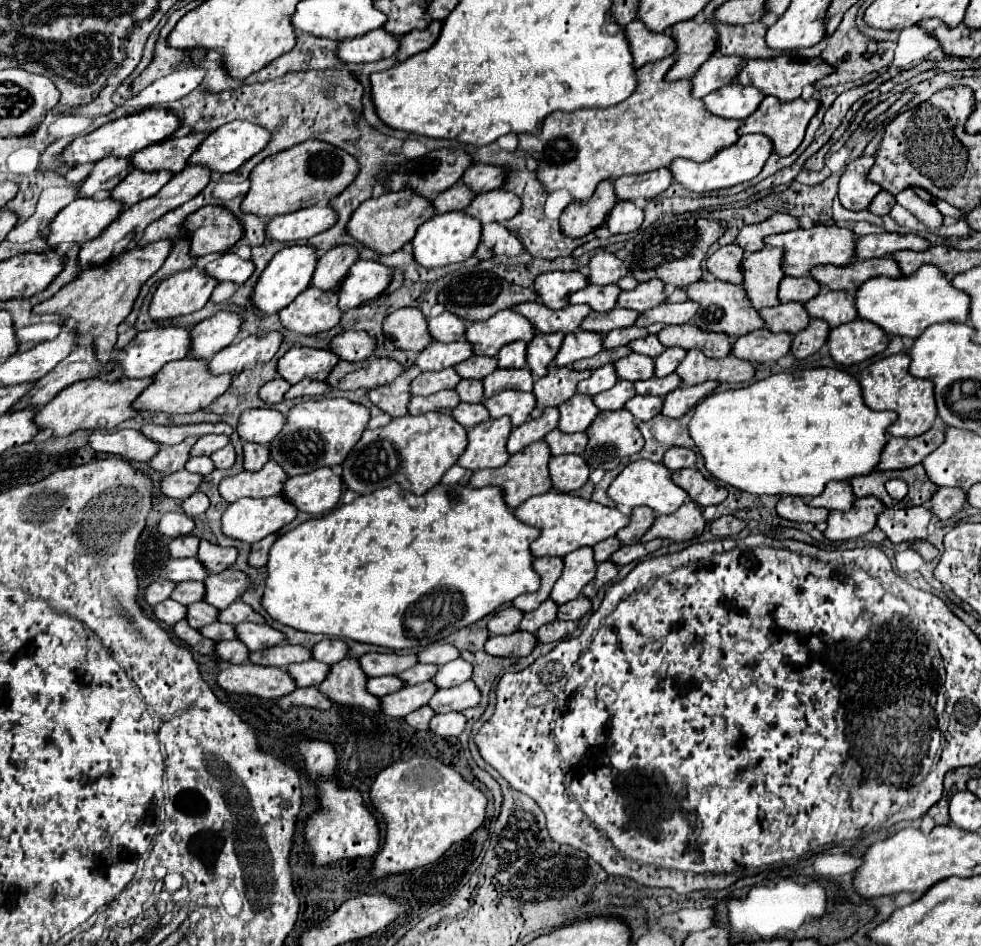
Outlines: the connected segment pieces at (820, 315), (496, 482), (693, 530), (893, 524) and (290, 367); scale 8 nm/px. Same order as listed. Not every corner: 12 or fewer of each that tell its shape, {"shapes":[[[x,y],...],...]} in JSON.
{"shapes":[[[822,289],[804,303],[830,327],[856,319],[852,293]],[[544,441],[500,469],[476,471],[472,487],[504,489],[510,509],[550,491]],[[688,501],[654,519],[640,543],[684,543],[704,531],[702,507]],[[928,507],[884,509],[878,527],[892,543],[928,537]],[[292,347],[276,363],[296,385],[324,381],[340,359],[328,349]]]}

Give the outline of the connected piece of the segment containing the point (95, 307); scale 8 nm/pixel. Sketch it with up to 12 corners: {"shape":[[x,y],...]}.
{"shape":[[172,239],[86,267],[34,313],[76,319],[100,363]]}

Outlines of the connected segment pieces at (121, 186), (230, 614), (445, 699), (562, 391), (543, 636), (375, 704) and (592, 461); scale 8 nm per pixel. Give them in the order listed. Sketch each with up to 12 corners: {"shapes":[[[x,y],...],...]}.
{"shapes":[[[138,171],[112,189],[126,207],[156,195],[172,171]],[[242,601],[218,613],[218,621],[236,625],[240,621],[264,623],[250,605]],[[472,681],[438,689],[428,701],[434,713],[474,707],[480,691]],[[548,367],[534,381],[536,409],[558,407],[576,393],[578,381],[590,371]],[[554,621],[540,627],[534,635],[540,643],[572,635],[574,621]],[[346,657],[330,667],[318,689],[330,701],[380,711],[364,691],[364,671]],[[626,409],[598,413],[582,453],[612,471],[644,447]]]}

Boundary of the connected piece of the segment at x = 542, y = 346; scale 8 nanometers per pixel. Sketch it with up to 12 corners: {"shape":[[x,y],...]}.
{"shape":[[564,333],[536,335],[528,343],[526,361],[534,377],[560,351]]}

